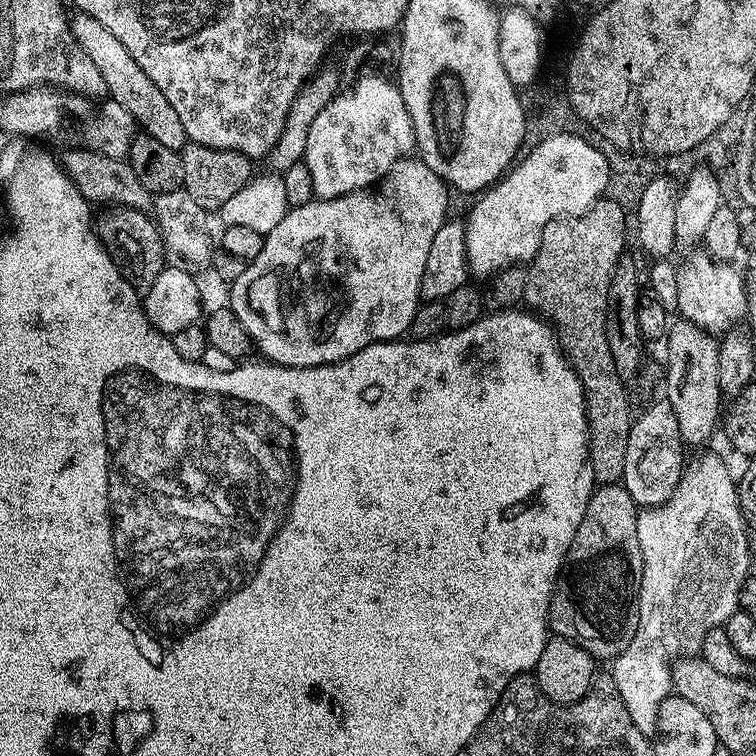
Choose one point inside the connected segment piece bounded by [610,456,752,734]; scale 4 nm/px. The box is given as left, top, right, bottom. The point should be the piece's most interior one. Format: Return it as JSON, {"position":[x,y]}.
{"position":[694,555]}

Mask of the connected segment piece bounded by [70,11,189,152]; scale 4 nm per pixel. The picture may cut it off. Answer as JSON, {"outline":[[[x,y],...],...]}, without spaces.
{"outline":[[[77,11],[75,15],[76,17],[73,15],[70,20],[72,36],[78,47],[90,58],[90,62],[94,62],[98,74],[102,74],[107,95],[126,106],[126,110],[130,110],[137,125],[147,135],[158,138],[162,146],[170,146],[170,150],[179,152],[189,143],[189,139],[186,130],[182,130],[182,121],[178,119],[174,106],[166,102],[166,94],[162,94],[162,90],[158,90],[158,86],[154,86],[154,82],[146,78],[146,72],[138,66],[138,62],[134,62],[134,58],[130,58],[126,46],[122,46],[122,42],[118,42],[118,38],[114,38],[114,34],[110,34],[110,30],[106,30],[106,26],[98,22],[98,18],[90,18],[90,14],[82,11]]]}

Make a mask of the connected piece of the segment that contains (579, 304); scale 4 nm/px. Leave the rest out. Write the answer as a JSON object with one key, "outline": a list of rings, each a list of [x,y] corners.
{"outline":[[[601,198],[590,210],[581,216],[565,215],[557,218],[542,230],[540,245],[536,256],[527,265],[528,281],[524,304],[533,313],[539,314],[554,329],[558,347],[564,353],[580,385],[584,387],[584,399],[588,405],[588,457],[592,463],[592,473],[597,485],[619,484],[624,479],[626,466],[626,446],[634,419],[632,404],[628,401],[626,381],[618,374],[614,366],[614,357],[610,354],[610,342],[606,342],[606,298],[610,290],[610,278],[614,266],[625,255],[624,248],[624,204]]]}

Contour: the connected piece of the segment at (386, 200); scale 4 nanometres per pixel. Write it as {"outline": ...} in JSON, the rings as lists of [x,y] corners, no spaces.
{"outline":[[[401,158],[388,172],[383,180],[375,187],[357,188],[355,192],[343,192],[329,200],[313,198],[306,205],[289,207],[288,213],[264,237],[262,250],[258,258],[247,261],[242,275],[237,280],[231,281],[228,292],[227,307],[242,322],[242,330],[246,330],[249,341],[261,352],[263,359],[269,364],[281,364],[287,368],[313,368],[323,364],[333,364],[345,360],[350,354],[362,350],[371,344],[379,344],[381,340],[401,339],[411,329],[412,319],[416,309],[422,303],[420,287],[422,286],[422,270],[426,270],[426,258],[430,254],[430,245],[434,243],[434,234],[444,225],[448,213],[449,185],[430,166],[426,166],[419,158]]]}

